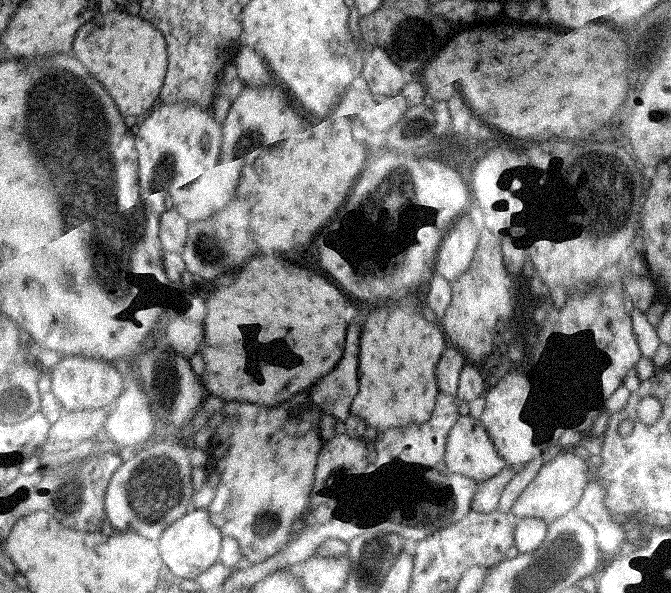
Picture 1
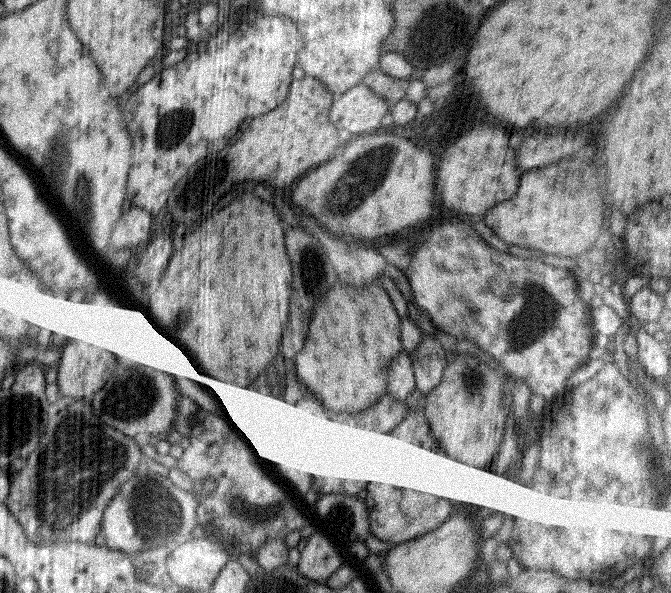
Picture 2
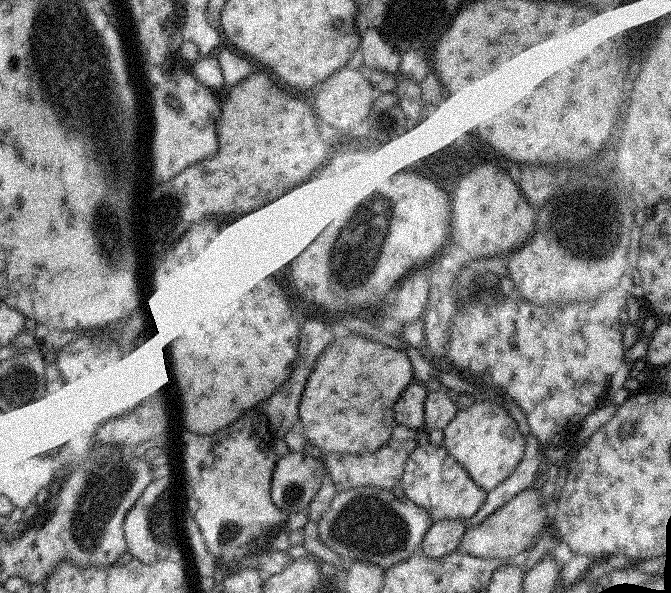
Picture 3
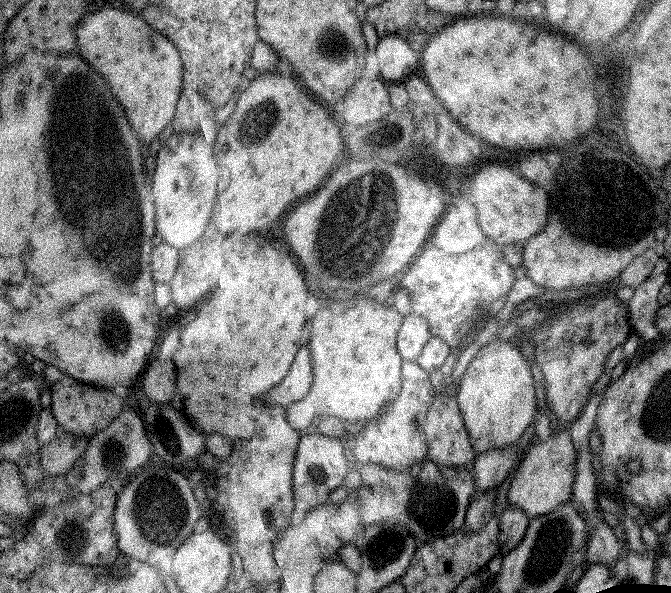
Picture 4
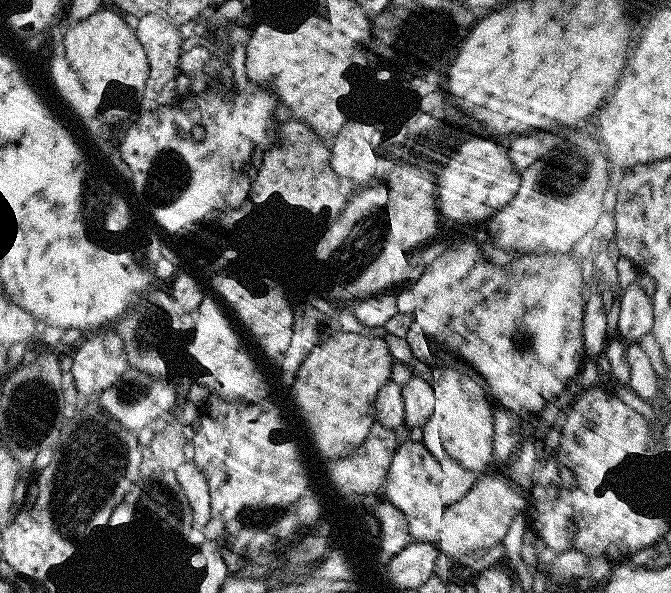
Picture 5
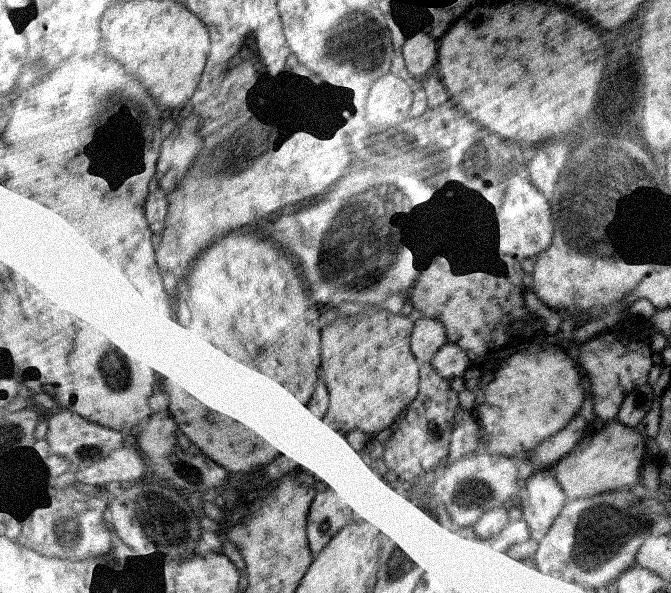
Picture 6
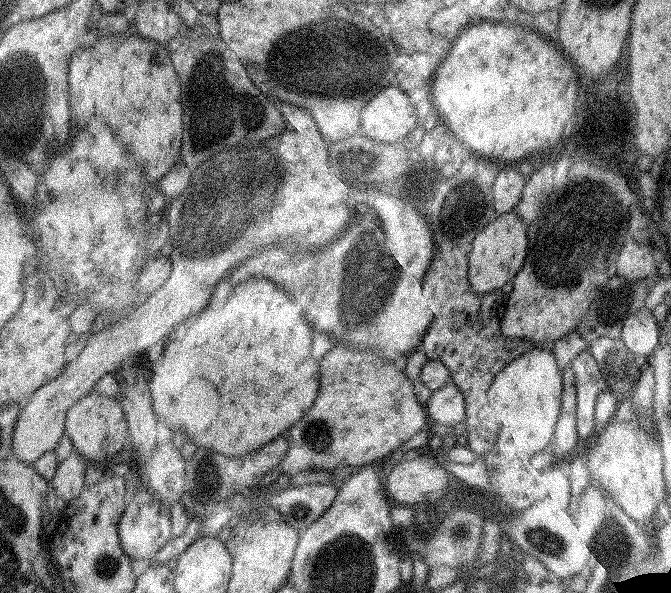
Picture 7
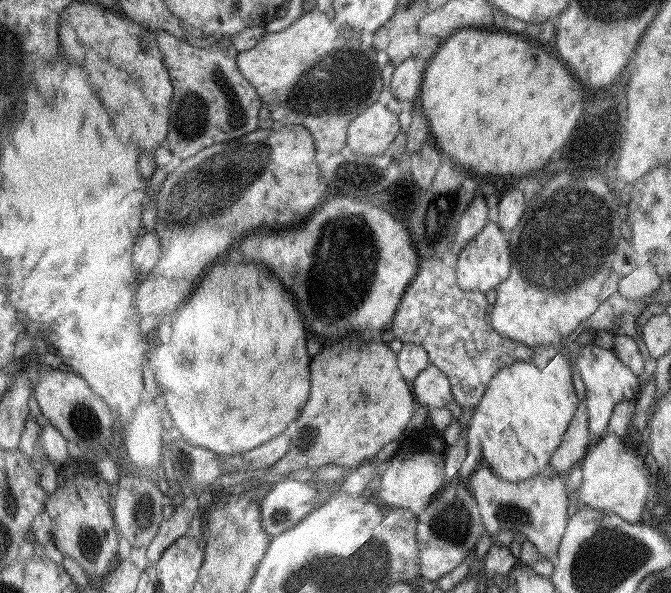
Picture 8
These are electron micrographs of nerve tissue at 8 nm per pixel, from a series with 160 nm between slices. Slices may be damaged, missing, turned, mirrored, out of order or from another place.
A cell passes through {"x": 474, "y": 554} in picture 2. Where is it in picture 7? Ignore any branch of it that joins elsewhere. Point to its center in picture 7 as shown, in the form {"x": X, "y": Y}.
{"x": 629, "y": 467}

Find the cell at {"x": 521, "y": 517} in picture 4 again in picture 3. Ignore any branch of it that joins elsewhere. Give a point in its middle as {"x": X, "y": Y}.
{"x": 505, "y": 585}

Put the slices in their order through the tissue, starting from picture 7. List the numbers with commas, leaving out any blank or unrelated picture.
7, 8, 6, 4, 1, 3, 5, 2

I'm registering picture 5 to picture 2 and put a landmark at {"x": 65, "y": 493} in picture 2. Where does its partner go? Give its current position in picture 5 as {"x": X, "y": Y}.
{"x": 70, "y": 496}

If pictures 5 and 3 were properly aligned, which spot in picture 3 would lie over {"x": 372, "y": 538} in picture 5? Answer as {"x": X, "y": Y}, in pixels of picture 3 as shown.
{"x": 384, "y": 521}

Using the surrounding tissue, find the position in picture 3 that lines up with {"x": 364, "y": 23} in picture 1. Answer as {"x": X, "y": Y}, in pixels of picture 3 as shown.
{"x": 361, "y": 5}

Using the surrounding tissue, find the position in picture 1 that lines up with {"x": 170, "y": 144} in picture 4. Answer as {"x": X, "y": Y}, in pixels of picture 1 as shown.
{"x": 156, "y": 130}

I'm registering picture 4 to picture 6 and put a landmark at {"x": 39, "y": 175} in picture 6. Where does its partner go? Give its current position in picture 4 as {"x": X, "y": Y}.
{"x": 29, "y": 247}

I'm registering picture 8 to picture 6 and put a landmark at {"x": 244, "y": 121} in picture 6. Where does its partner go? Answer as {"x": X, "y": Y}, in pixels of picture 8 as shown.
{"x": 224, "y": 153}

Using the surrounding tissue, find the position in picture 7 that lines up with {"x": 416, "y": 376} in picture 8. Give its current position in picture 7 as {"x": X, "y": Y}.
{"x": 434, "y": 397}

